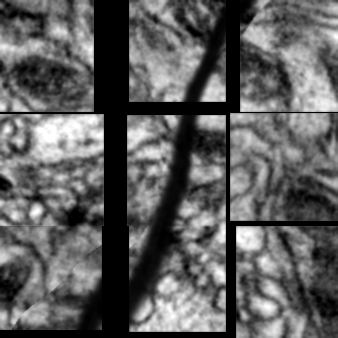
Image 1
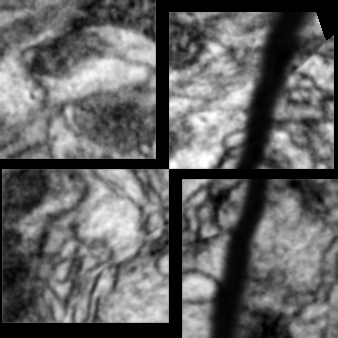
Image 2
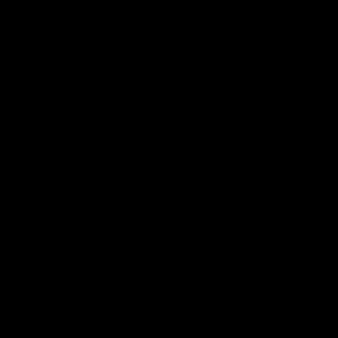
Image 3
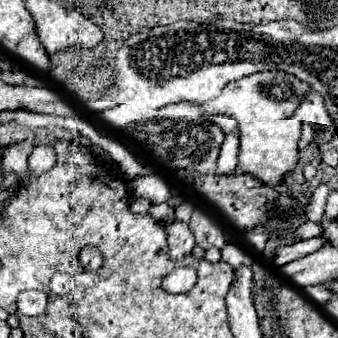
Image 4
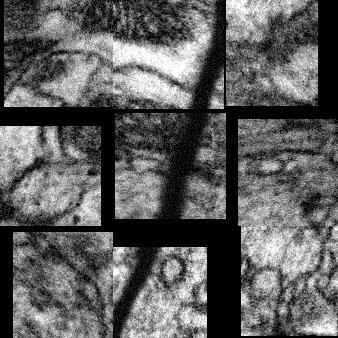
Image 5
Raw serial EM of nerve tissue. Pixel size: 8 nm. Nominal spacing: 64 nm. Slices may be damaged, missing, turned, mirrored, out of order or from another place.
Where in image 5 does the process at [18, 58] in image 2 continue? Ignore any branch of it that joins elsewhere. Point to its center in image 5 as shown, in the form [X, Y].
[11, 148]

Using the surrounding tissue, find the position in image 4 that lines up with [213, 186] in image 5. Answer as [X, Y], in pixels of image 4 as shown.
[74, 195]

